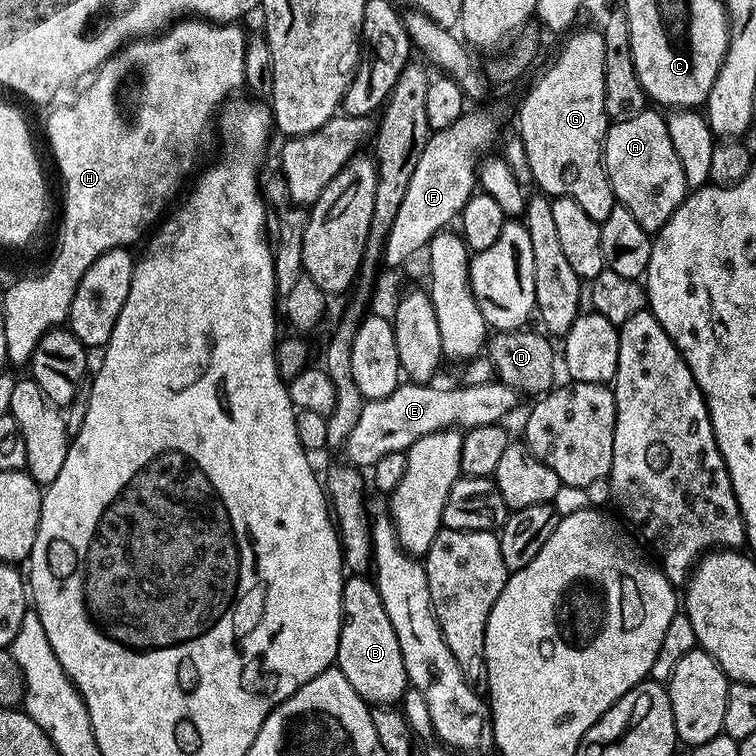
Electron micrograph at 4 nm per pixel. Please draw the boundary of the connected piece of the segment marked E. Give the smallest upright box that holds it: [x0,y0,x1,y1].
[343,378,518,469]

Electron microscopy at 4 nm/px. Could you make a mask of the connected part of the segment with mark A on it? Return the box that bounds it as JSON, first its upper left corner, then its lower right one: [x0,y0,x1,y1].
[604,110,689,234]

